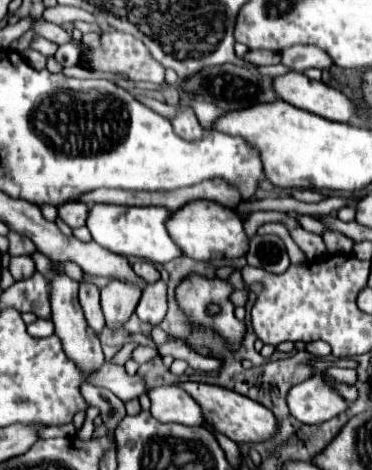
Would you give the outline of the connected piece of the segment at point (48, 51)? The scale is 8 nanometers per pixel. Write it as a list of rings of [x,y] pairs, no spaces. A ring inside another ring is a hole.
[[[35,37],[35,41],[31,43],[31,49],[37,49],[39,53],[43,53],[43,55],[47,55],[47,57],[51,57],[51,55],[55,55],[57,53],[57,45],[55,43],[51,43],[51,41],[47,41],[47,39],[43,39],[43,37]]]

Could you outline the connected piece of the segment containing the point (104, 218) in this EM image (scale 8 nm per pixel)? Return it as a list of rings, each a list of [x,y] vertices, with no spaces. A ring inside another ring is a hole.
[[[93,205],[87,217],[87,227],[93,235],[93,241],[101,247],[125,255],[125,257],[141,257],[151,263],[167,263],[181,257],[181,249],[171,239],[167,231],[167,221],[173,211],[167,207],[125,207],[125,205]]]

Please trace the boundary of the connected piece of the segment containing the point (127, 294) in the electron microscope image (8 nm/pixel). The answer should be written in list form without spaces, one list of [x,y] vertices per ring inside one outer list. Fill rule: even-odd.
[[[109,281],[107,287],[101,289],[101,309],[111,331],[121,329],[129,321],[139,303],[139,297],[141,291],[137,287],[121,281]]]

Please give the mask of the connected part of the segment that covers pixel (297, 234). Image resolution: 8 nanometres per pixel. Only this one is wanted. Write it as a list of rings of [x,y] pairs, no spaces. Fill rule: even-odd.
[[[295,227],[289,233],[291,233],[291,239],[301,247],[301,251],[307,255],[309,261],[319,259],[321,255],[325,255],[325,245],[323,245],[323,239],[319,235],[309,233],[301,227]]]

